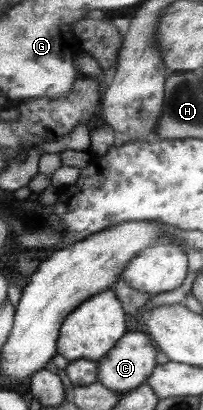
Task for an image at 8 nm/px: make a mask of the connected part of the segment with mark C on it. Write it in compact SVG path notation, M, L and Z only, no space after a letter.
M135 329L121 338L116 343L115 349L108 351L105 358L98 361L99 379L101 385L107 387L111 391L117 393L127 393L136 390L137 387L143 385L151 377L155 369L155 357L157 357L157 349L155 349L155 341L152 337L147 337L147 332L139 333L141 329Z

